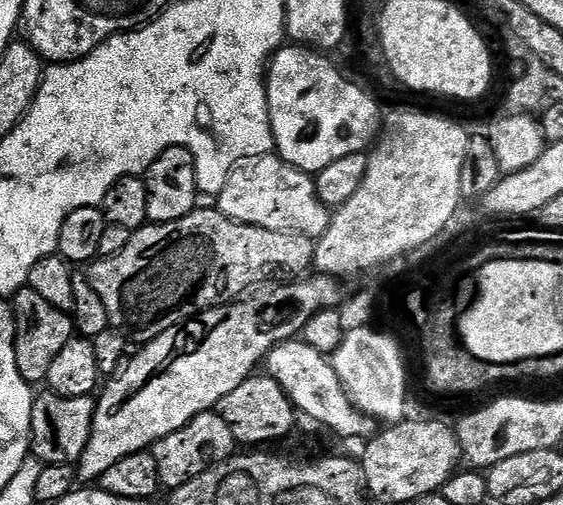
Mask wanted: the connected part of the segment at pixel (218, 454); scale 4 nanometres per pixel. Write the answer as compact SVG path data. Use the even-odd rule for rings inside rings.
M216 410L204 411L183 429L175 429L175 433L167 433L159 442L153 444L151 450L155 457L155 466L159 468L159 481L162 488L172 489L179 485L187 485L191 477L199 477L208 467L222 463L238 450L239 444L231 433L227 421L217 414Z

